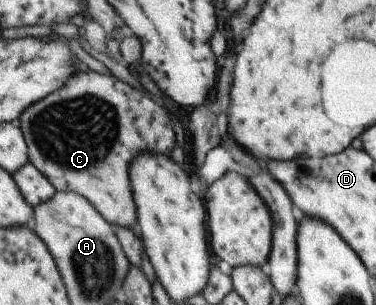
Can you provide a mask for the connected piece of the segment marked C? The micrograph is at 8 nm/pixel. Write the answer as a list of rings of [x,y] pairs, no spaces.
[[[89,71],[79,72],[59,90],[27,108],[18,124],[26,134],[30,148],[30,162],[47,176],[58,192],[74,191],[86,197],[114,226],[135,227],[138,207],[134,187],[129,179],[129,165],[143,149],[171,153],[175,147],[175,133],[167,108],[157,105],[151,97],[133,89],[131,85],[114,77]]]

